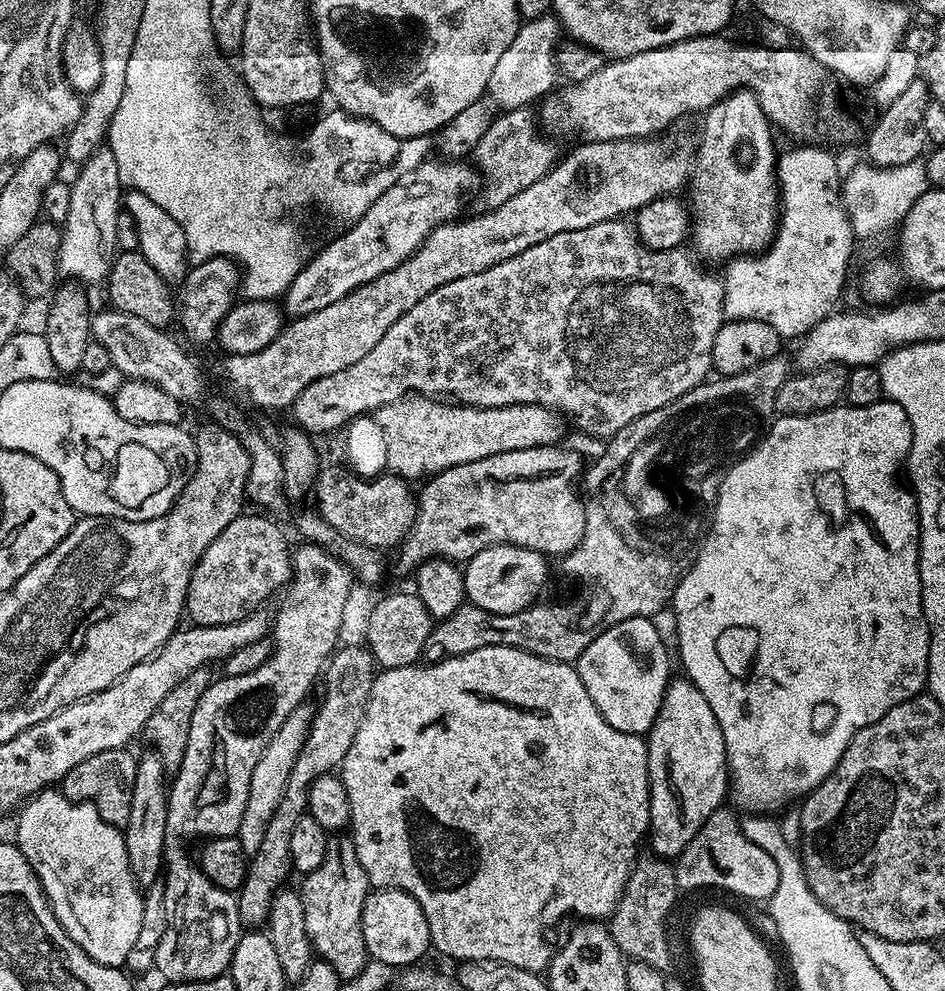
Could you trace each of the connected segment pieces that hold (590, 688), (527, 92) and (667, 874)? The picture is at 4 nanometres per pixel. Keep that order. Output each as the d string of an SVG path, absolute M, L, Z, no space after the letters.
M647 616L630 618L626 622L618 622L614 626L607 628L575 661L574 667L577 674L582 678L594 706L614 726L614 730L623 732L634 732L646 734L652 728L652 723L656 720L656 715L660 709L660 697L668 689L670 673L668 673L668 652L664 649L665 637L658 634L658 630L653 626L651 619Z
M552 14L537 16L535 20L524 20L517 27L510 46L502 50L502 58L498 58L498 63L490 72L490 82L486 86L486 92L492 95L493 102L498 106L497 109L527 109L528 104L535 105L557 87L558 77L554 57L558 43L556 28L558 32L558 21Z
M655 854L647 855L641 855L632 865L628 880L624 883L624 892L616 903L616 909L612 911L610 931L625 957L650 962L650 966L655 968L667 969L668 932L664 929L664 923L676 904L676 869L667 859Z

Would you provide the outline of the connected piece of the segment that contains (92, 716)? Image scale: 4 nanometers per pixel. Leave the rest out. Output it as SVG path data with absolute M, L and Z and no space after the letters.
M245 618L235 620L232 624L213 623L211 626L187 626L181 627L173 632L172 637L160 647L157 652L152 653L148 659L138 662L134 666L130 666L130 670L126 670L126 674L122 674L110 686L106 686L106 690L101 692L92 692L89 695L88 708L86 704L86 744L89 749L97 750L102 748L123 748L131 745L132 739L139 737L146 727L146 720L150 718L150 714L154 714L154 710L158 710L162 698L166 698L166 694L173 690L178 682L182 682L182 678L186 678L189 674L194 674L194 670L199 668L208 668L212 663L223 662L234 650L242 650L242 646L249 644L254 638L252 632L251 619Z

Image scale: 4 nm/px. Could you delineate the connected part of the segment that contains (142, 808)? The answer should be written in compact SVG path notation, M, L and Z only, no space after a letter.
M152 750L146 752L144 757L141 755L137 759L129 822L122 829L132 877L136 880L136 887L141 890L154 886L154 882L161 879L162 869L165 867L163 846L168 839L166 822L169 789L166 787L166 774L156 753Z

